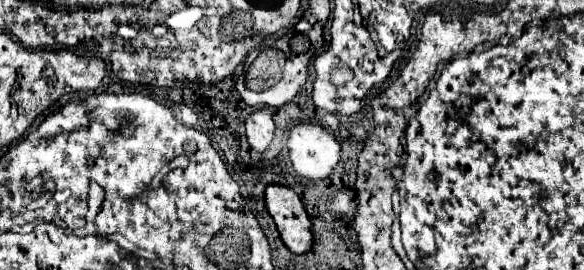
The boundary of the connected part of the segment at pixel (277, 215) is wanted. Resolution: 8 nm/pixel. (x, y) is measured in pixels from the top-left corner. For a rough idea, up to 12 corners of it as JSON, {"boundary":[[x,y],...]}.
{"boundary":[[273,184],[265,206],[293,254],[313,246],[311,218],[295,190]]}

